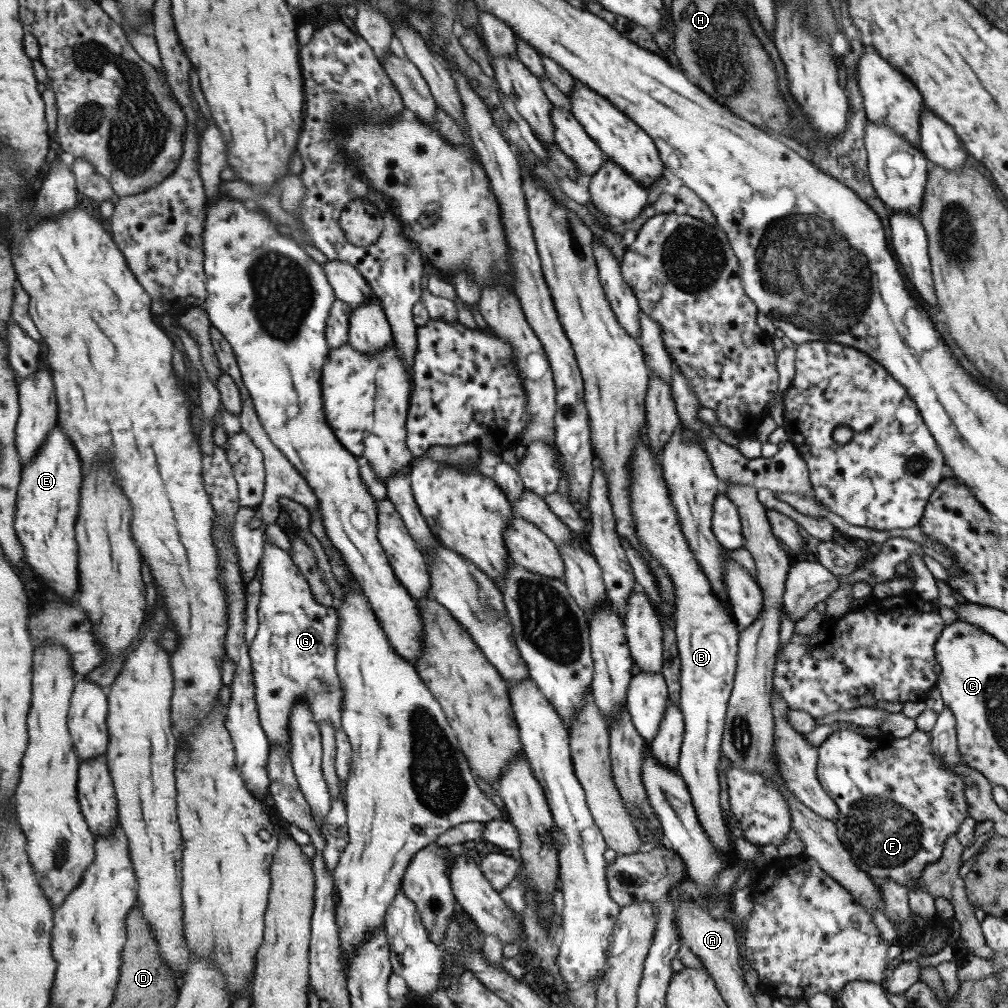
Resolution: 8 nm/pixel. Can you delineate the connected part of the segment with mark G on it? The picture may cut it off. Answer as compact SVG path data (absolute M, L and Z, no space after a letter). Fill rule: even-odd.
M265 536L265 551L261 560L262 596L258 606L259 627L250 644L250 657L253 661L253 676L256 677L256 701L259 704L260 723L272 744L278 744L286 750L292 748L290 727L292 710L296 700L302 696L308 700L316 723L330 722L337 730L344 730L342 712L346 690L340 673L337 672L338 635L340 632L340 610L336 606L328 607L317 602L311 585L304 573L293 561L292 554L273 546Z

